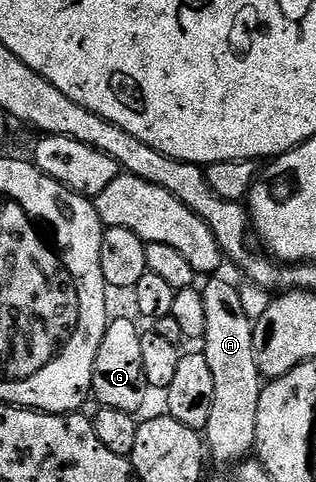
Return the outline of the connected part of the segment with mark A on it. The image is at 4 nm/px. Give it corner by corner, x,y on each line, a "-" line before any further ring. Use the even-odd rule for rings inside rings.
211,277
202,284
205,301
205,333
201,353
213,373
213,410
205,428
205,447
219,463
234,465
252,454
257,437
257,405
265,383
257,369
253,349
252,316
247,316
243,295
227,279

